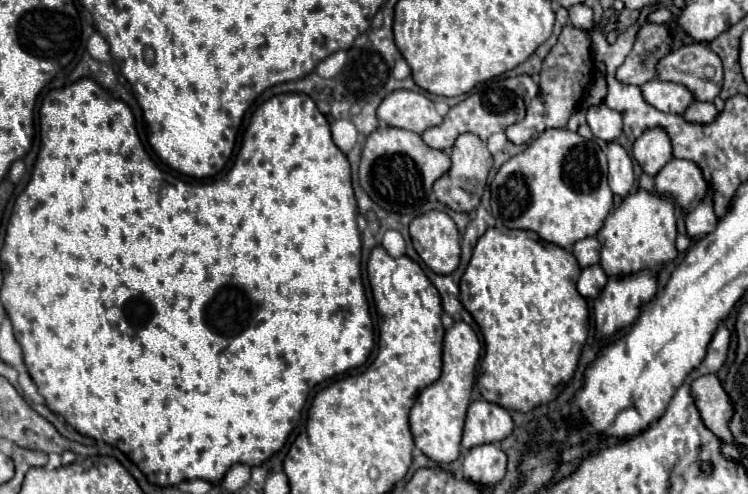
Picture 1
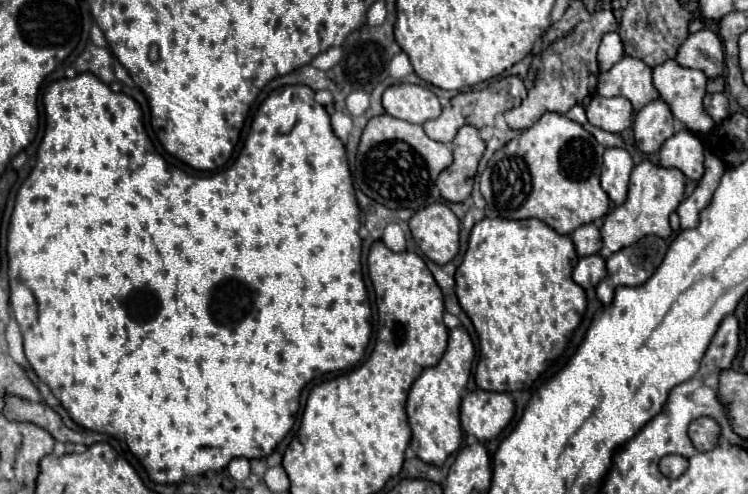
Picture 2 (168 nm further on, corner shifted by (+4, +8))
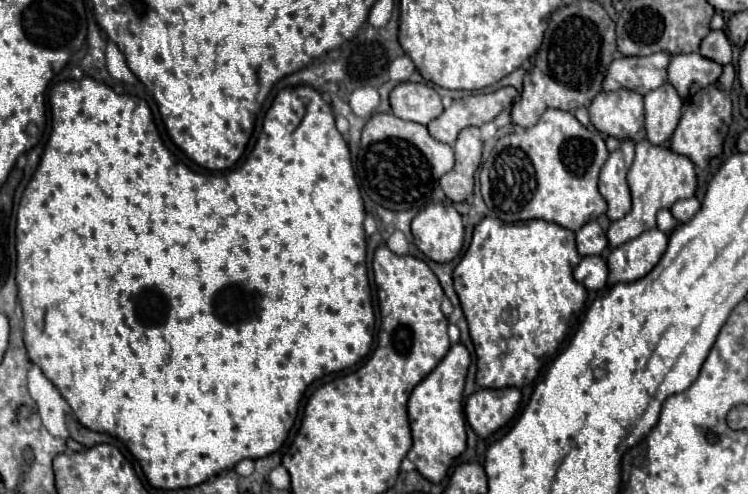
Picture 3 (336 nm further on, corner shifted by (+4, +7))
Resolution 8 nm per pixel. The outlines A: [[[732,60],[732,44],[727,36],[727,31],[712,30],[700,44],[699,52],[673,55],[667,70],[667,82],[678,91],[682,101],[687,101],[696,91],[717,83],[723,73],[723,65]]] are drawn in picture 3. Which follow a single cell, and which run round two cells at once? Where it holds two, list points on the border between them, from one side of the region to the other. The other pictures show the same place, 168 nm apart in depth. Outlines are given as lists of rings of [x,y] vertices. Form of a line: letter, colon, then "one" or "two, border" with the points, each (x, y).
A: two, border (698, 53), (711, 59), (723, 64)

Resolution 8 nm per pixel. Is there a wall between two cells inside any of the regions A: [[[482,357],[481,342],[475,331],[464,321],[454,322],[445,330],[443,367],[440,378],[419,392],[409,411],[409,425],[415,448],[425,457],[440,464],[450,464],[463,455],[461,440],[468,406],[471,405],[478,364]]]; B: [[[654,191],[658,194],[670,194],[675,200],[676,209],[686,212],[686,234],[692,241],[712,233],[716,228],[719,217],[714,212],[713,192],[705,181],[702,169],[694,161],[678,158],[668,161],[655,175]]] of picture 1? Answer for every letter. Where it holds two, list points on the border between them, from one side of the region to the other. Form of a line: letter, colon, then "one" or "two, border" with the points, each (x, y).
A: one
B: two, border (708, 187), (695, 207), (686, 213)

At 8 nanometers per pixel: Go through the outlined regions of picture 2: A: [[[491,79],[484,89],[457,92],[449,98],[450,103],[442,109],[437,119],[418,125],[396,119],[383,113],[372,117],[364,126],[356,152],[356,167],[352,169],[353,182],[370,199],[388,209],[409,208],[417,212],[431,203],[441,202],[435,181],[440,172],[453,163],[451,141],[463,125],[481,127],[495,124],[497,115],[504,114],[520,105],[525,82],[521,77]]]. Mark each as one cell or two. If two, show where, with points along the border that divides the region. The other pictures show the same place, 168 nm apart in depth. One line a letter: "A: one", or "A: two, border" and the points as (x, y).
A: two, border (423, 124), (423, 130), (431, 138), (449, 145)

